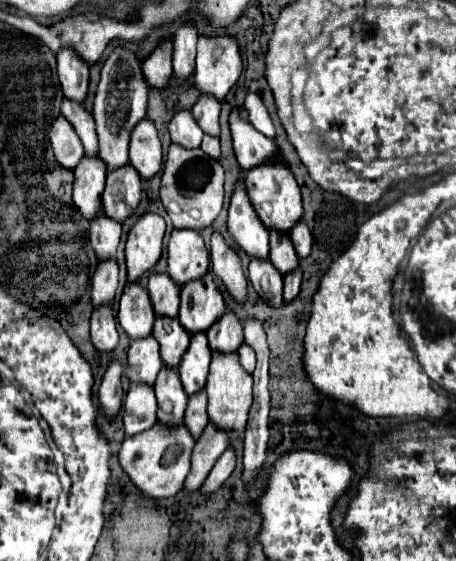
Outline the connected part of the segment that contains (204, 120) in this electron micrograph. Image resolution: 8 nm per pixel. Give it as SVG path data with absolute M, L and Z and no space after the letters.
M197 100L191 114L205 134L217 138L219 136L219 110L221 110L221 104L217 100Z

